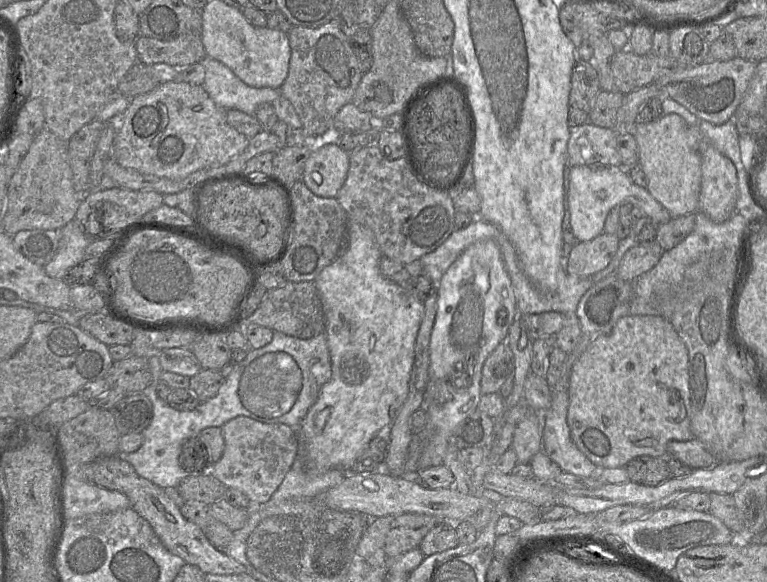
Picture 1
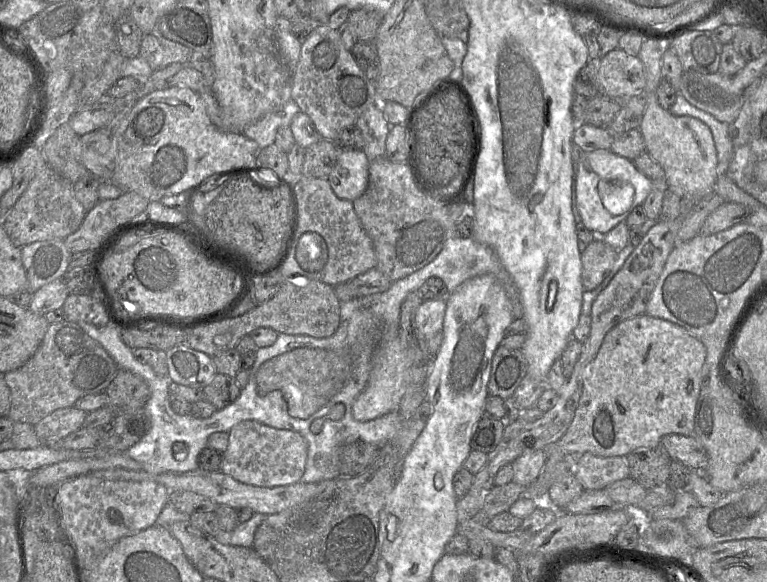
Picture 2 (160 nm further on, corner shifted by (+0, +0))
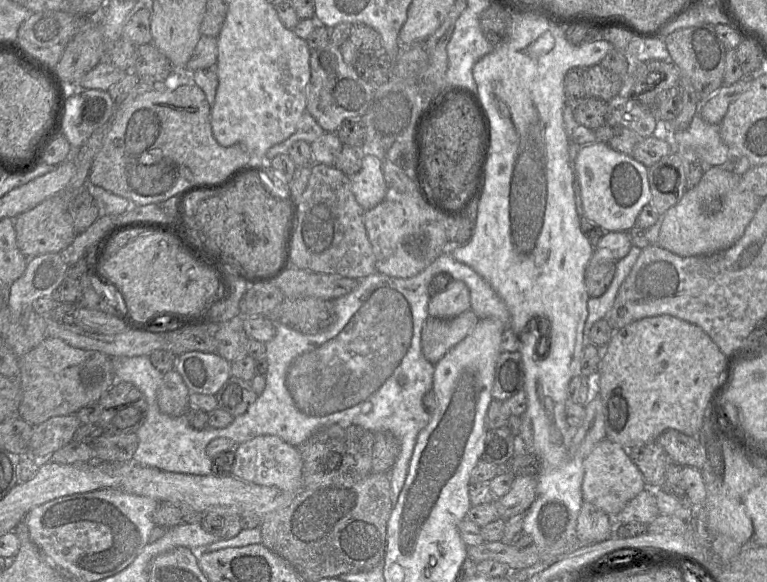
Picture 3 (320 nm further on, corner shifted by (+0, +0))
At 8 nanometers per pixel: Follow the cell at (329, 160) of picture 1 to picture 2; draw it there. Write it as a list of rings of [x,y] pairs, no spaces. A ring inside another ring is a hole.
[[[343,150],[327,180],[342,200],[354,201],[368,186],[370,161],[363,150]]]

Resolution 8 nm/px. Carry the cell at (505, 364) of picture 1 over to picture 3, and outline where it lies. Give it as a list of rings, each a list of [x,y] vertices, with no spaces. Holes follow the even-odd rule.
[[[501,351],[495,366],[492,398],[505,401],[524,388],[524,365],[520,351]]]

